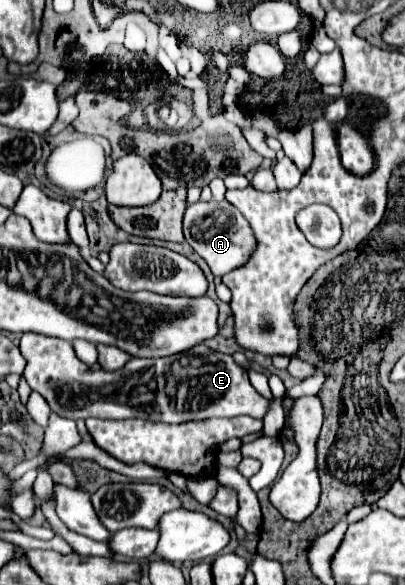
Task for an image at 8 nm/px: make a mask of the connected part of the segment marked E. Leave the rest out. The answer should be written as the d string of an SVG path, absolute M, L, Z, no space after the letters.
M26 332L20 338L20 352L26 358L24 378L30 388L48 400L54 414L72 420L96 416L116 420L148 418L176 424L216 416L232 418L240 414L264 418L268 410L268 400L254 390L248 372L238 366L232 356L210 350L204 344L164 358L132 358L122 370L100 372L98 376L90 376L88 366L76 358L72 344L60 338Z

